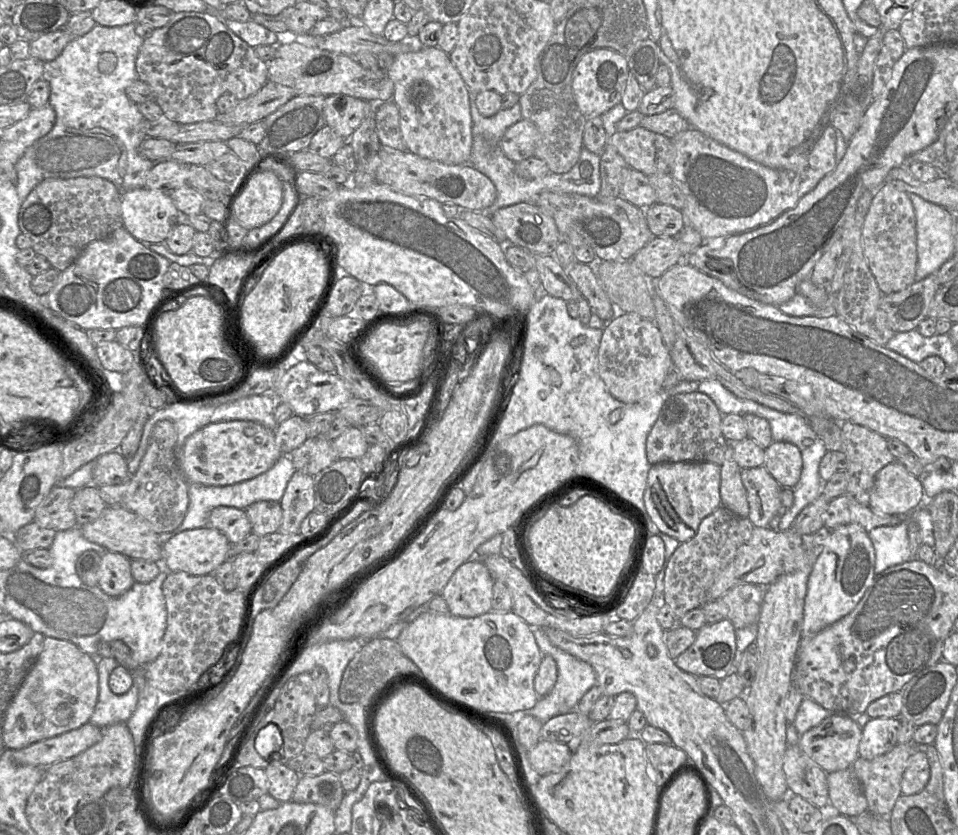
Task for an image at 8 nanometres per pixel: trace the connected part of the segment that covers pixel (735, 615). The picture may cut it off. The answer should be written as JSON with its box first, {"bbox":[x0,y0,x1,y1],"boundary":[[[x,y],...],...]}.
{"bbox":[719,584,764,630],"boundary":[[[740,584],[719,598],[728,608],[726,619],[736,630],[757,624],[764,592],[764,587]]]}

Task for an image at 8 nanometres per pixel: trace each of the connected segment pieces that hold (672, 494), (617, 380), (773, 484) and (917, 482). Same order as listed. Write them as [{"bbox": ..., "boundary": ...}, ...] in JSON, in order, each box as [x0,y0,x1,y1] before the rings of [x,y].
[{"bbox":[644,462,721,543],"boundary":[[[677,462],[652,465],[644,491],[647,515],[663,533],[680,543],[692,539],[701,521],[721,506],[721,466],[712,462]]]},{"bbox":[598,313,671,404],"boundary":[[[624,313],[613,317],[605,324],[598,350],[598,369],[609,393],[617,400],[633,404],[656,394],[663,389],[664,380],[671,367],[671,351],[665,346],[654,321],[641,318],[636,314]]]},{"bbox":[741,466,783,527],"boundary":[[[764,466],[741,470],[749,505],[748,519],[754,527],[768,527],[781,506],[783,487]]]},{"bbox":[869,462,924,515],"boundary":[[[892,462],[875,476],[869,507],[881,515],[904,514],[924,502],[921,479],[912,475],[904,466]]]}]

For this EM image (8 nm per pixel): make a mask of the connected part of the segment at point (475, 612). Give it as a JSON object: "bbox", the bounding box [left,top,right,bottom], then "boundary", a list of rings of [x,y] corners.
{"bbox":[441,558,494,617],"boundary":[[[472,558],[454,572],[441,595],[456,617],[477,617],[491,611],[494,578],[478,558]]]}

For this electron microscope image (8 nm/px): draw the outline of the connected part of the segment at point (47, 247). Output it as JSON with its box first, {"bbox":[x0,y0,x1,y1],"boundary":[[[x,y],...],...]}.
{"bbox":[18,177,123,271],"boundary":[[[77,177],[70,179],[46,179],[39,183],[23,202],[18,225],[32,242],[37,255],[45,257],[51,267],[63,271],[81,254],[84,248],[95,240],[107,237],[115,229],[123,227],[121,218],[121,191],[111,181],[101,177]]]}

